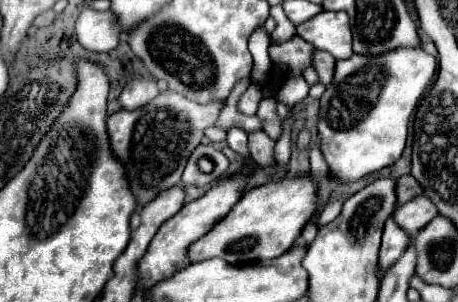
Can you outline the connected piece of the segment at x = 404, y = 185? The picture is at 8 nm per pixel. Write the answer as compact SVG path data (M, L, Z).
M405 175L405 177L399 177L395 181L395 195L397 195L397 205L403 205L407 203L409 199L421 195L421 185L411 177L411 175Z

